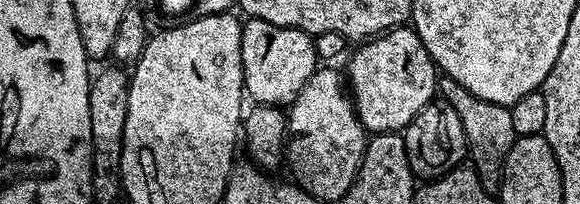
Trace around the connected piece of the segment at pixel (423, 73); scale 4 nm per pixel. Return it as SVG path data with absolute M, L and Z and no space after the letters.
M408 25L395 26L368 40L353 54L347 70L347 86L351 91L357 118L366 131L391 134L404 131L413 117L424 106L434 101L437 94L439 71L427 52L416 30Z

